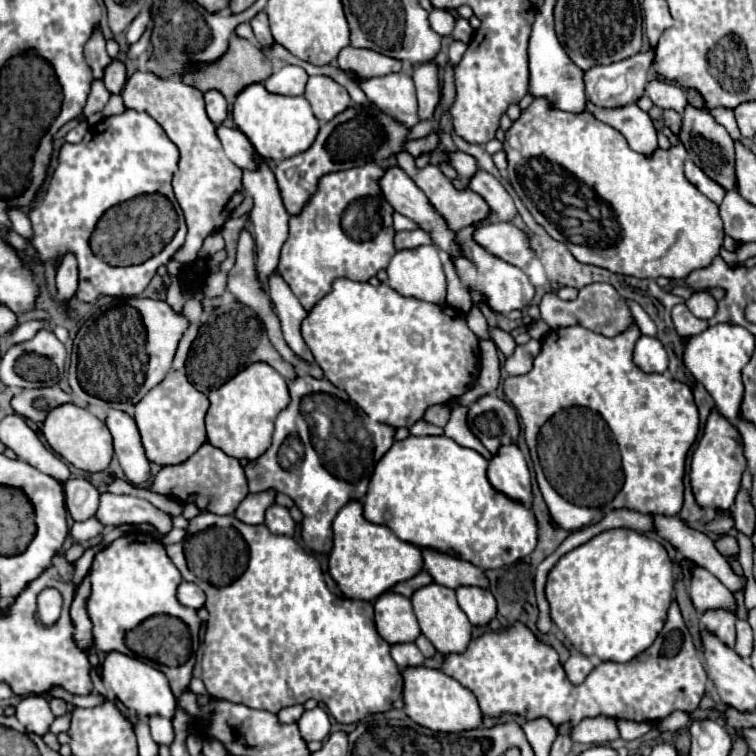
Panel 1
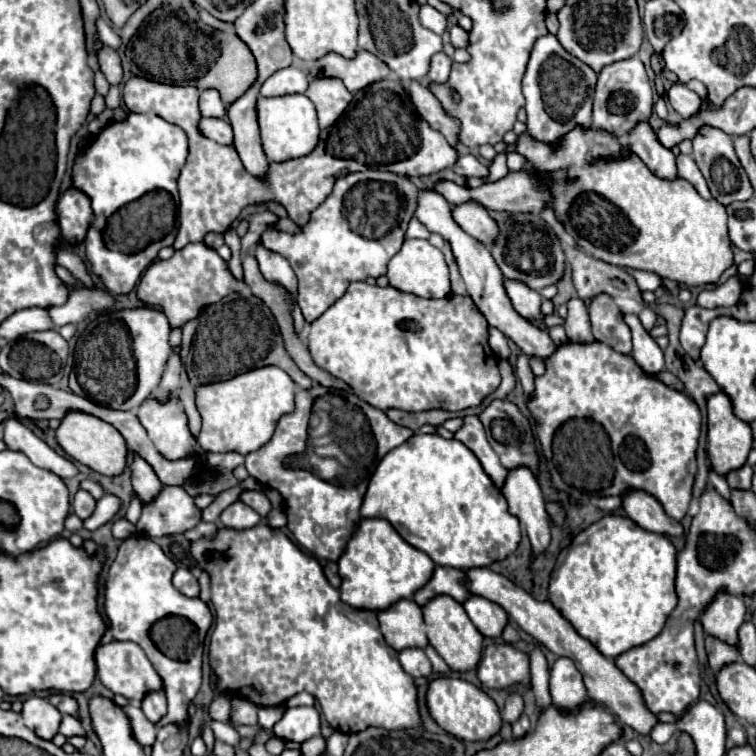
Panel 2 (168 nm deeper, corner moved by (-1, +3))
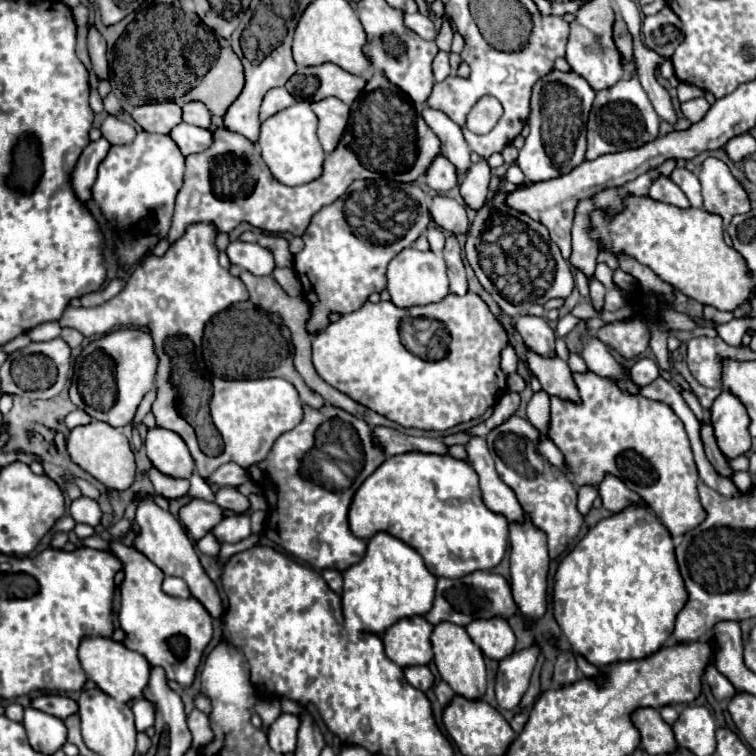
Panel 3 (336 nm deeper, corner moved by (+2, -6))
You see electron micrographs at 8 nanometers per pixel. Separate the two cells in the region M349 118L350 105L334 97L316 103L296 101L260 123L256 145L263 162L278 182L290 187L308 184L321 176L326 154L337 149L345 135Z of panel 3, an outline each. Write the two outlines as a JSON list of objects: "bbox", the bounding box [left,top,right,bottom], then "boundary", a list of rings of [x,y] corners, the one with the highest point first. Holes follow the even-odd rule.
[{"bbox":[311,97,350,154],"boundary":[[[328,97],[311,103],[311,108],[317,115],[321,147],[325,154],[331,154],[345,135],[350,118],[350,105],[337,98]]]},{"bbox":[256,101,326,186],"boundary":[[[296,101],[289,108],[260,123],[256,145],[273,177],[285,186],[308,184],[319,178],[323,172],[326,154],[320,144],[318,119],[310,101]]]}]

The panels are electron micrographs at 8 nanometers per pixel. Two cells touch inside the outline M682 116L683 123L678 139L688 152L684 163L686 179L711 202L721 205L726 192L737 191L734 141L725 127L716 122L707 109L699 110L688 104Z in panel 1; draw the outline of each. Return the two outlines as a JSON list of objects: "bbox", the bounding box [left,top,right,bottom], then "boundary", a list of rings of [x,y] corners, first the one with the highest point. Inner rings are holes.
[{"bbox":[678,106,737,192],"boundary":[[[686,106],[683,113],[683,123],[678,136],[688,152],[688,157],[698,168],[701,168],[711,180],[714,180],[719,186],[722,186],[726,192],[737,191],[736,185],[736,153],[734,149],[734,141],[729,136],[725,127],[721,126],[710,112],[699,110],[694,106]]]},{"bbox":[684,158,726,205],"boundary":[[[686,158],[684,163],[684,173],[686,179],[701,192],[717,205],[721,205],[723,197],[725,196],[726,190],[719,186],[714,180],[711,180],[701,168],[695,165],[695,162],[692,162],[691,158]]]}]

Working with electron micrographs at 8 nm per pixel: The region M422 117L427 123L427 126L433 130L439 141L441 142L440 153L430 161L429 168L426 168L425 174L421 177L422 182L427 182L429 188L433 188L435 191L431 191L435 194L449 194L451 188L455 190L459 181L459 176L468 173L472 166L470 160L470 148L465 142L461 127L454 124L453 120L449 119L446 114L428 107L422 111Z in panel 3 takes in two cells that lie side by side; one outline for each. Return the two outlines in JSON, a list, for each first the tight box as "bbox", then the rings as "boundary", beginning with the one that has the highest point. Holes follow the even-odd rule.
[{"bbox":[422,107,472,176],"boundary":[[[428,107],[422,111],[427,126],[433,130],[441,142],[440,153],[449,160],[458,176],[468,173],[472,166],[470,148],[465,142],[461,127],[454,124],[446,114]]]},{"bbox":[421,153,459,194],"boundary":[[[439,153],[430,161],[429,168],[426,168],[425,174],[421,177],[422,182],[427,182],[429,188],[433,188],[435,191],[431,191],[435,194],[449,194],[451,188],[455,190],[459,181],[459,176],[453,164],[450,164],[449,160]]]}]

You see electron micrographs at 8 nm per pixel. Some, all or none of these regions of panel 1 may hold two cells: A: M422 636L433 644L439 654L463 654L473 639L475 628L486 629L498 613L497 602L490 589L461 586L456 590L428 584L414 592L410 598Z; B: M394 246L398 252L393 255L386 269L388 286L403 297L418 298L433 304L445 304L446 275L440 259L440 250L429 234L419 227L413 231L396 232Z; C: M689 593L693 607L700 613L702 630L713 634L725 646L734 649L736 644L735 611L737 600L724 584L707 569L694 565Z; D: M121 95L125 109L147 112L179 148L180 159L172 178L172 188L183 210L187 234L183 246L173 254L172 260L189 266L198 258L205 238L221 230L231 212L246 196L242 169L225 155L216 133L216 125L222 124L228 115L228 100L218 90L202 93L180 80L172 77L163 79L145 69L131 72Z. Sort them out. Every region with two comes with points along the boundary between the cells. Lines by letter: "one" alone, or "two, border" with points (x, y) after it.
A: two, border (456, 591), (456, 602), (474, 628)
B: two, border (432, 243), (403, 248), (398, 251)
C: two, border (700, 613), (709, 609), (723, 609), (729, 610), (734, 614)
D: two, border (204, 93), (203, 99), (206, 115), (216, 124)

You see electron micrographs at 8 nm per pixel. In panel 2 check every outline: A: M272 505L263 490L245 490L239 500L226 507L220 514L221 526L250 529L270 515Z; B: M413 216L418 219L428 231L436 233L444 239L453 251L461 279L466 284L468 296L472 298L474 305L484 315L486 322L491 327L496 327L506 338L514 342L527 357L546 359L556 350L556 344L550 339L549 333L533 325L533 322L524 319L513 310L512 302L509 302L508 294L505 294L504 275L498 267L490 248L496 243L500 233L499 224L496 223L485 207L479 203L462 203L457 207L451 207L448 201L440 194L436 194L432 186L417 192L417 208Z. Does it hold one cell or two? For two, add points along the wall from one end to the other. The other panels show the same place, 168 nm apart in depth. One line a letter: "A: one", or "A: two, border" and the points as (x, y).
A: two, border (238, 500), (251, 506), (263, 519)
B: two, border (452, 207), (451, 216), (453, 220), (473, 238), (489, 248)

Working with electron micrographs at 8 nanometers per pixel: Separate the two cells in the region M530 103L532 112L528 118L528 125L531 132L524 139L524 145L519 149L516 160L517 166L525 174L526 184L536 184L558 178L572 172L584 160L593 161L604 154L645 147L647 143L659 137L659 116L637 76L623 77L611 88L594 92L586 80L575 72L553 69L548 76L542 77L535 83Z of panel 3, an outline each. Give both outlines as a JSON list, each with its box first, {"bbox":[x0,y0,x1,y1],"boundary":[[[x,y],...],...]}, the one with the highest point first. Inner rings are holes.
[{"bbox":[516,69,596,184],"boundary":[[[553,69],[548,76],[544,76],[533,86],[530,103],[532,112],[528,118],[528,125],[531,130],[529,136],[524,139],[524,145],[518,151],[516,160],[517,166],[525,174],[526,184],[536,184],[552,178],[558,178],[572,172],[579,164],[584,162],[587,150],[586,125],[588,116],[593,105],[596,92],[573,71],[562,72]]]},{"bbox":[585,76,659,161],"boundary":[[[637,76],[623,77],[617,84],[611,86],[611,88],[605,88],[605,90],[596,92],[586,125],[588,145],[585,160],[593,161],[604,154],[613,154],[645,147],[647,143],[659,137],[659,123],[659,116],[655,112],[653,105],[651,105],[645,89],[641,87]]]}]

